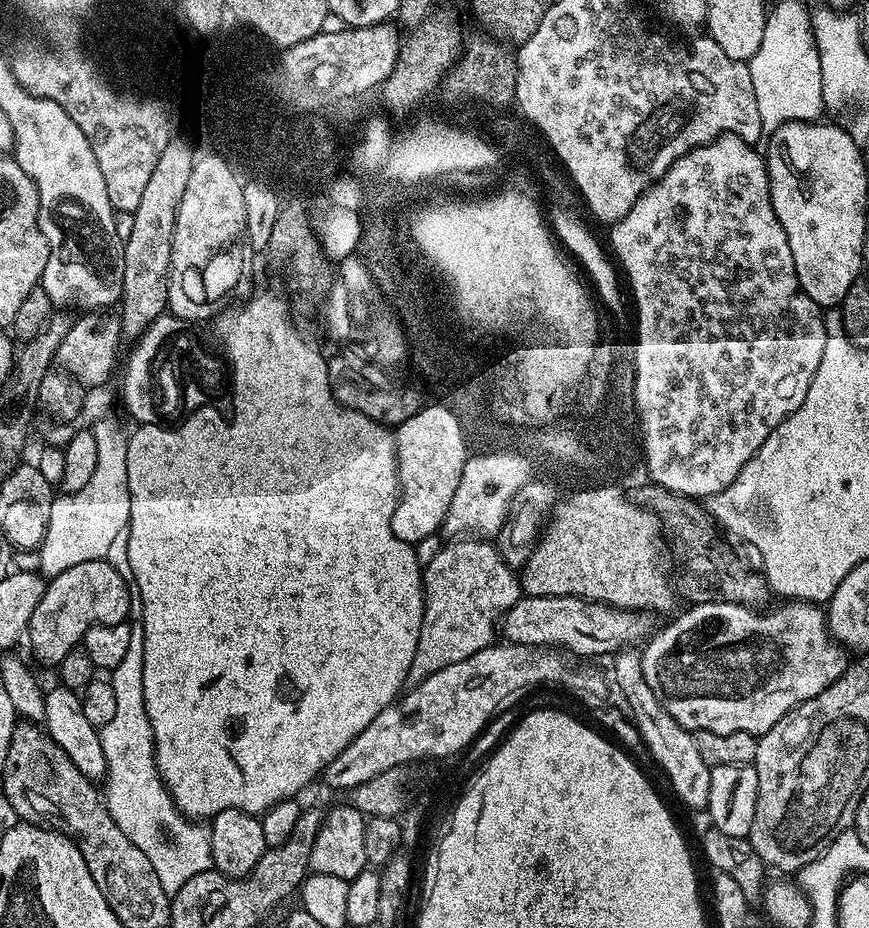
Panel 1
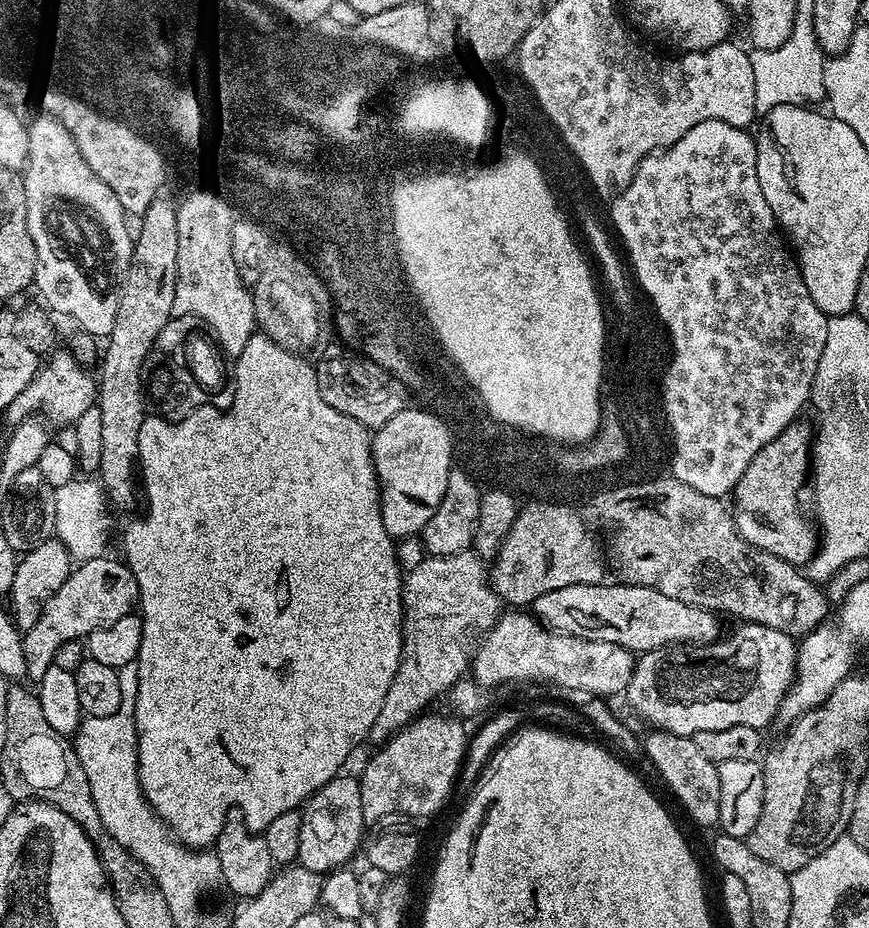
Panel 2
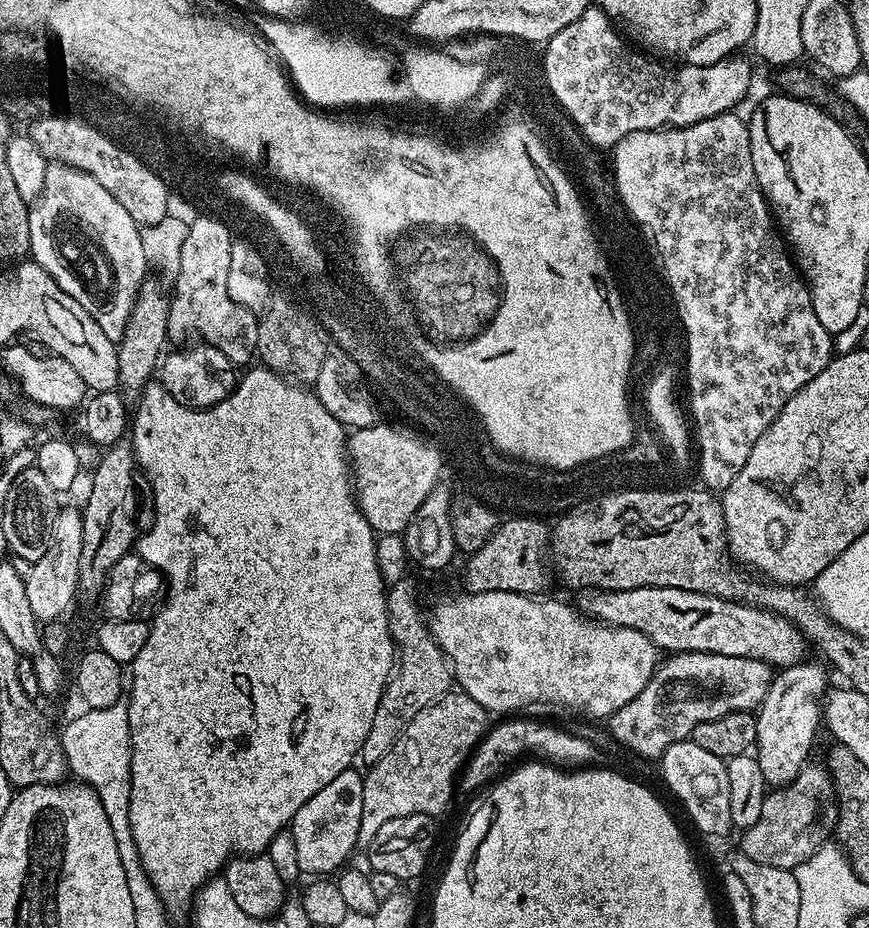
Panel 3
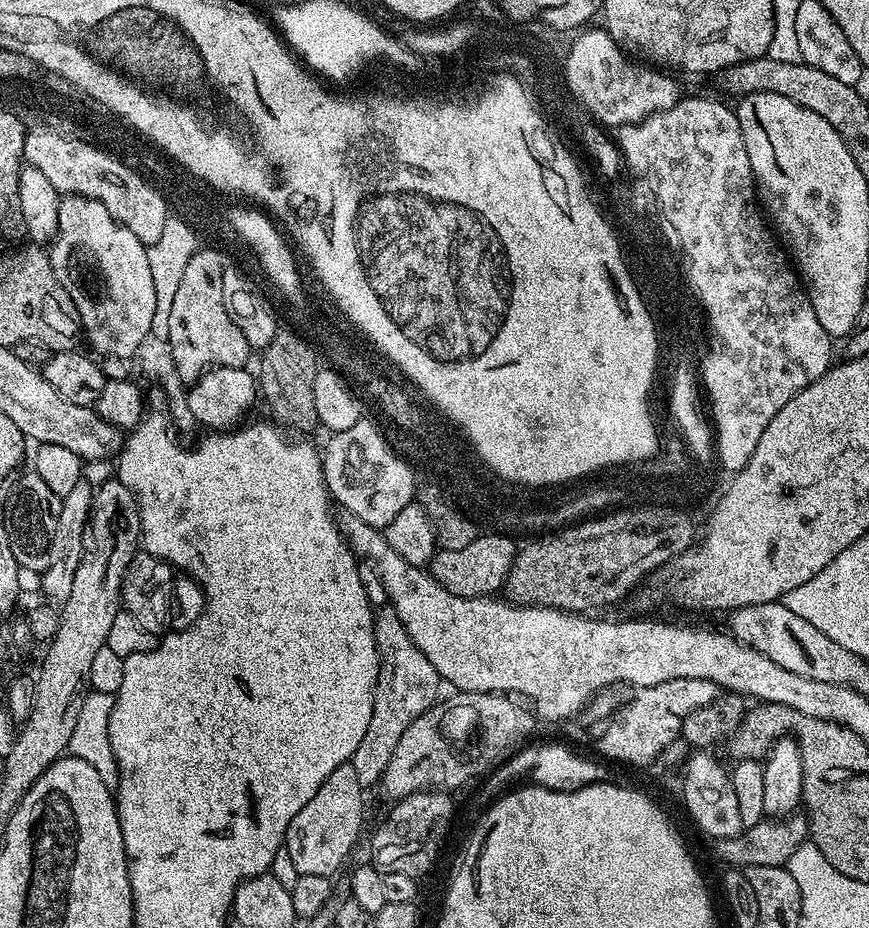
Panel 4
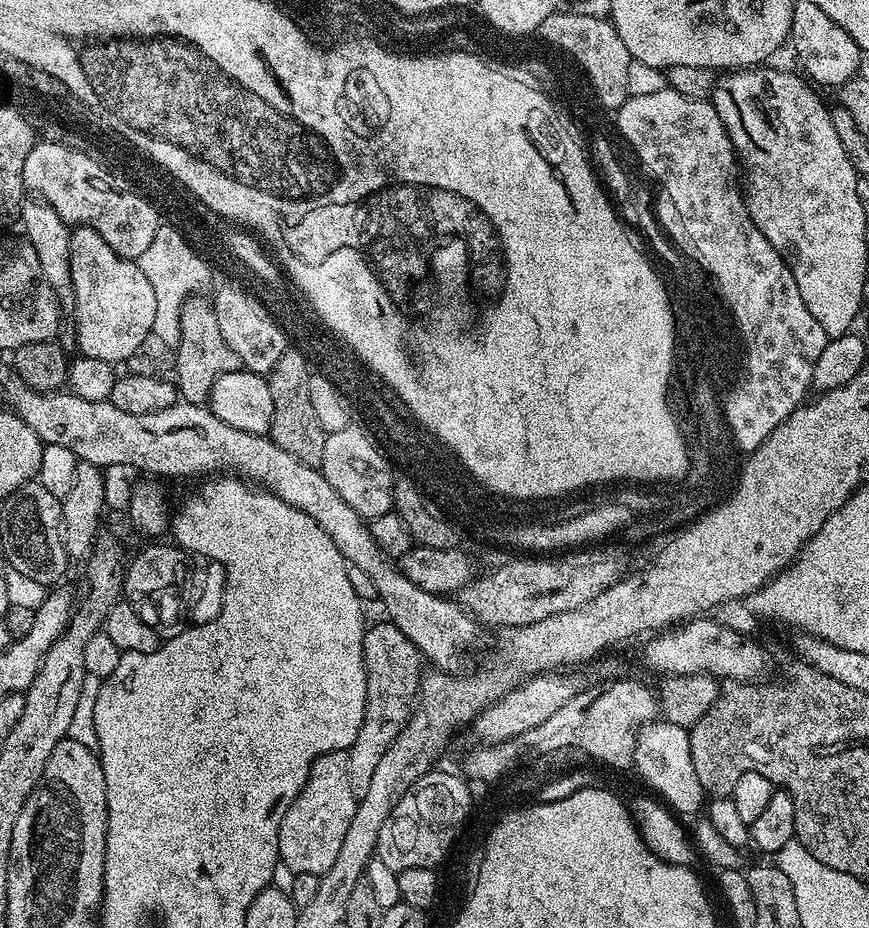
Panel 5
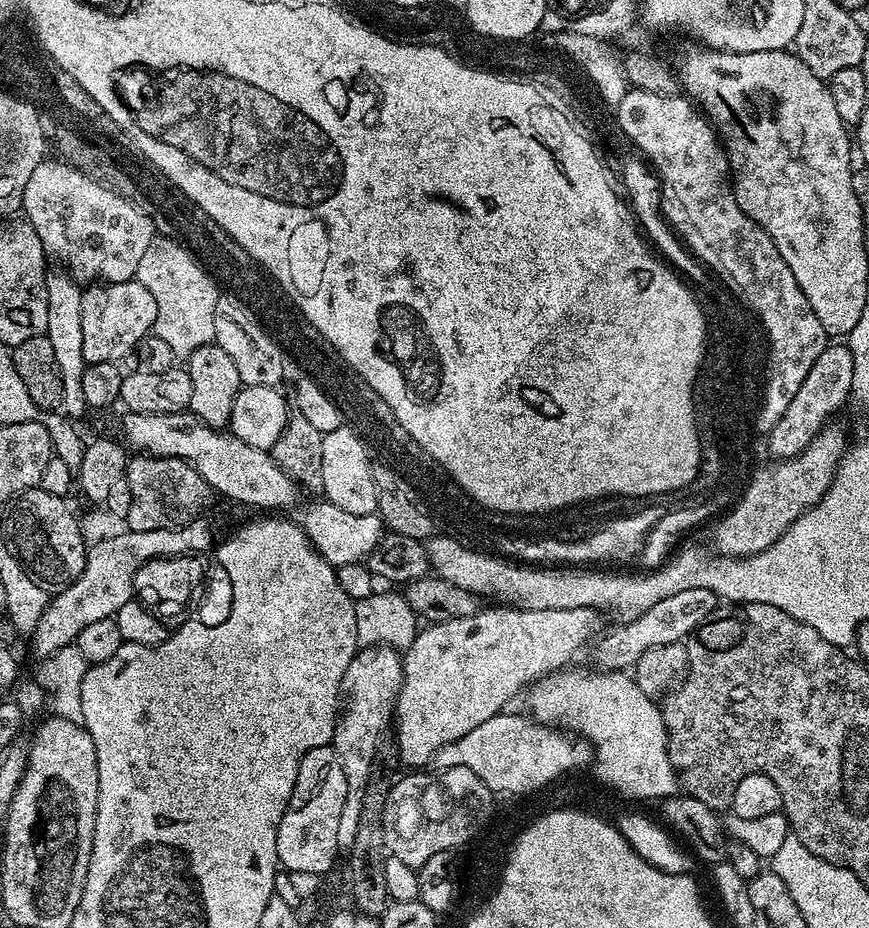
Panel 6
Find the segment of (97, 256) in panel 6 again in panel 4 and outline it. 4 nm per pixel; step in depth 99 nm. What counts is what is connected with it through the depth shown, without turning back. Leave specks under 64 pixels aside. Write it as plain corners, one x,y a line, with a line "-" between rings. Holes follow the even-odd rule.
32,130
24,138
24,159
27,167
42,170
47,181
62,194
79,194
102,202
102,206
106,206
106,210
110,210
113,218
122,226
129,228
145,246
158,242
158,238
161,237
162,229
164,229
164,208
160,198
156,196
155,192
152,192
152,189
146,187
148,180
143,175
134,169
127,168
121,158
111,151
107,151
95,143
75,139
71,135
47,130

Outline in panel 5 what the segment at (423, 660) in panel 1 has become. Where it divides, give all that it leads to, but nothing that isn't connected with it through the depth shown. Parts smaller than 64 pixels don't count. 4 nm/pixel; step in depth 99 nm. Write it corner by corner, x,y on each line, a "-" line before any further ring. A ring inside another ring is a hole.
391,622
376,624
364,633
364,669
366,670
366,710
362,730
358,738
346,750
346,767
350,778
350,790
359,798
366,794
370,778
378,766
382,754
390,750
390,742
398,738
400,729
412,717
412,709
417,707
422,679
422,657
420,651

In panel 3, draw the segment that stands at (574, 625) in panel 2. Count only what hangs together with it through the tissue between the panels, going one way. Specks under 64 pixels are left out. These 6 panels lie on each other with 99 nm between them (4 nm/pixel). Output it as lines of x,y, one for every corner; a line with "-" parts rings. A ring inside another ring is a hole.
635,588
621,592
588,590
578,603
583,615
613,628
638,630
650,638
656,647
668,654
709,652
715,656
754,658
766,662
773,669
789,668
805,663
809,641
786,618
710,594
677,588

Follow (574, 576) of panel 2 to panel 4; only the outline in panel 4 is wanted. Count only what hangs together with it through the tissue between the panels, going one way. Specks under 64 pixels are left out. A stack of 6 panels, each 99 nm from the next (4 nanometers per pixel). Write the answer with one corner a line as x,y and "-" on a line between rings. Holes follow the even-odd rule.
495,530
487,534
477,535
470,546
462,550
440,550
432,557
430,571
435,578
450,594
458,594
466,598
475,596
491,597
505,587
512,563
516,560
518,544
511,535
501,534

